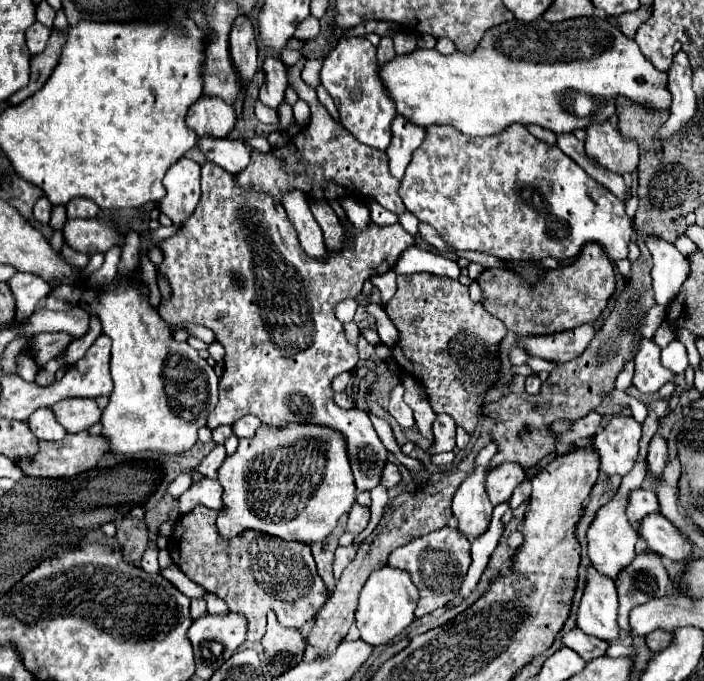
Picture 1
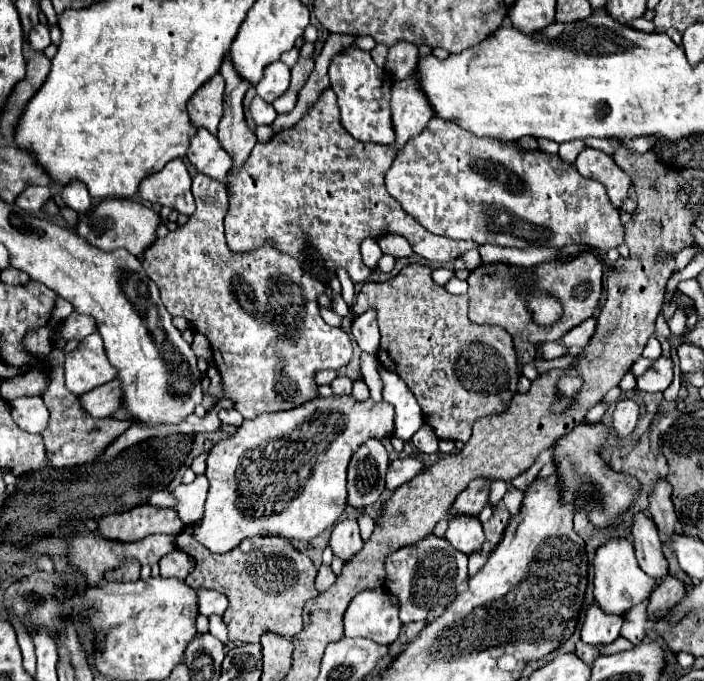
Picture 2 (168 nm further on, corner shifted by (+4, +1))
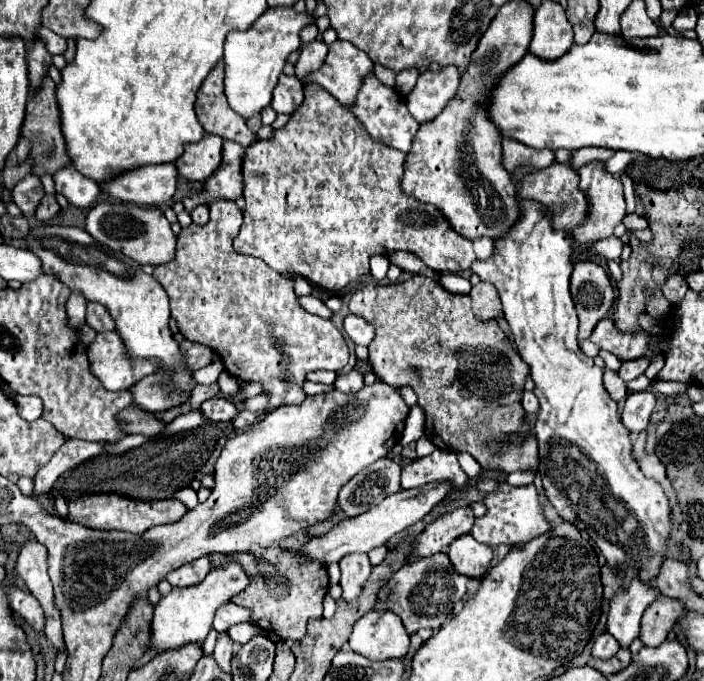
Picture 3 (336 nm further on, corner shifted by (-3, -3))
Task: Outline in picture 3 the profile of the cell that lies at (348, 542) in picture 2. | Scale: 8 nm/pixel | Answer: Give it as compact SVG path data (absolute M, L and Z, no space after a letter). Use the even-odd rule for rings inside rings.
M353 553L353 555L343 557L339 567L341 567L339 585L343 589L341 599L351 603L361 595L361 589L365 587L365 581L369 579L369 573L371 573L369 557L363 553Z

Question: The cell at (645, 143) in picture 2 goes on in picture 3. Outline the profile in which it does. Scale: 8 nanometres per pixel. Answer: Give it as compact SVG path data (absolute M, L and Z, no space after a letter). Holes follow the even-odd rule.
M615 151L615 155L611 157L611 159L607 159L607 161L603 161L603 167L609 171L609 173L613 173L613 175L619 175L627 165L629 165L629 161L633 159L633 155L631 153L621 153L621 151Z

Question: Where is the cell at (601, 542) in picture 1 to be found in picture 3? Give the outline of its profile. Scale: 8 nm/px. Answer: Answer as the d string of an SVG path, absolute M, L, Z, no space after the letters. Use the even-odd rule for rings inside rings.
M635 579L627 591L621 591L611 599L607 631L617 639L619 647L629 647L631 641L639 637L641 617L647 605L657 597L657 589L649 587L651 585L643 585L639 579Z

